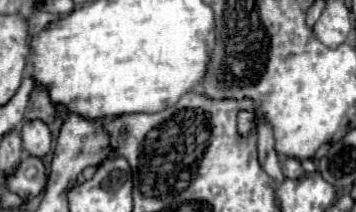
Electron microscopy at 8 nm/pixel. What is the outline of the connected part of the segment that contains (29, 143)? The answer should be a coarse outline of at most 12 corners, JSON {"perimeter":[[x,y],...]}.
{"perimeter":[[41,120],[21,128],[23,150],[43,158],[51,152],[51,132]]}

